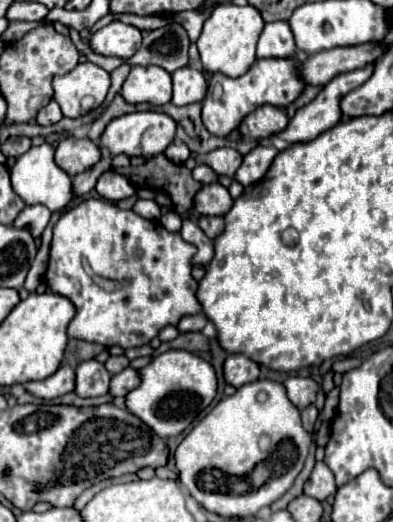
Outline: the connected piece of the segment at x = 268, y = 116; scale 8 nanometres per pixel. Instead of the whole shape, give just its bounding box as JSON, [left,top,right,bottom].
[239,105,289,139]

